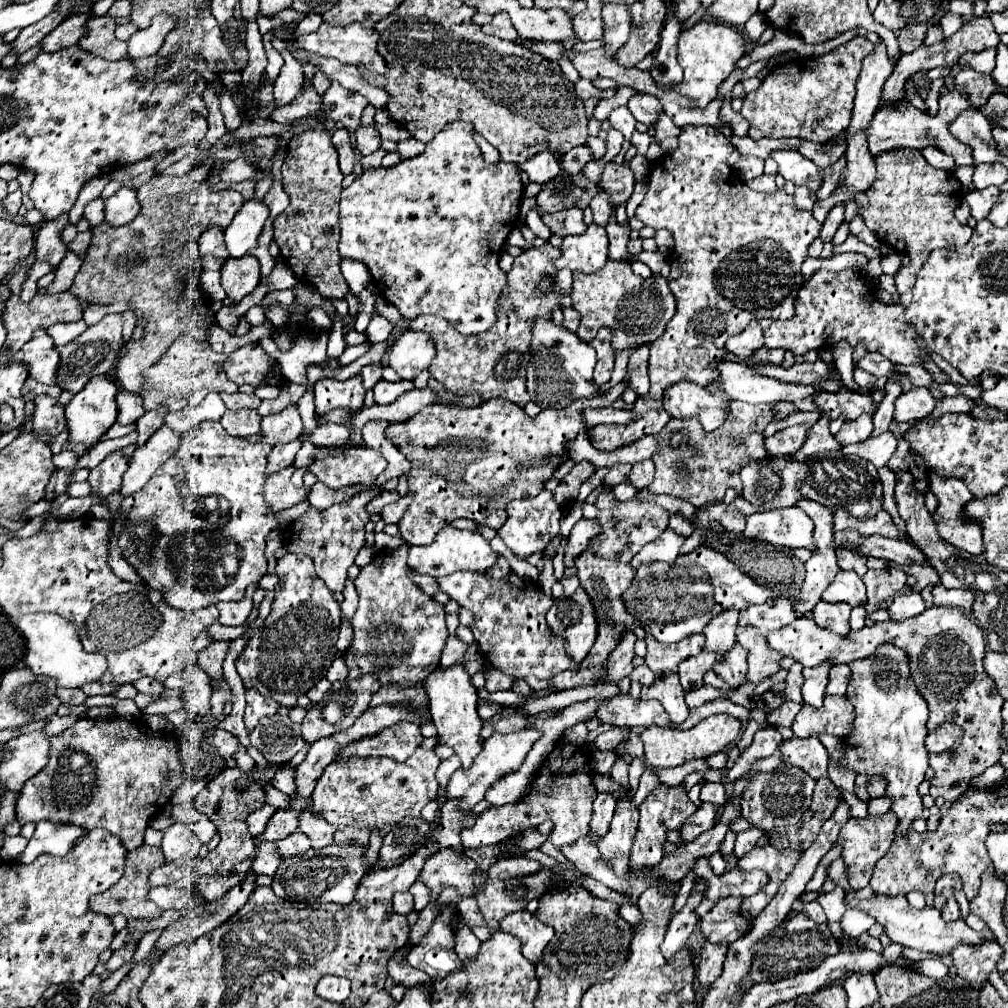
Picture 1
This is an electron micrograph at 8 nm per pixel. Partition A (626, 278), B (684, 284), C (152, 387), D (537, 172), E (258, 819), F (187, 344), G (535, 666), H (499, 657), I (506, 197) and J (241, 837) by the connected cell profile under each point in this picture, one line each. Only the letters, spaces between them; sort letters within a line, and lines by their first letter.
A
B
C F
D
E
G H
I
J

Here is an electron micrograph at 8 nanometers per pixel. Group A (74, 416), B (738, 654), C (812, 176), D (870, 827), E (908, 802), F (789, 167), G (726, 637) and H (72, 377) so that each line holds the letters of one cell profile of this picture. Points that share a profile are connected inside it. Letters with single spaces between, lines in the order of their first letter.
A
B
C F
D
E
G
H

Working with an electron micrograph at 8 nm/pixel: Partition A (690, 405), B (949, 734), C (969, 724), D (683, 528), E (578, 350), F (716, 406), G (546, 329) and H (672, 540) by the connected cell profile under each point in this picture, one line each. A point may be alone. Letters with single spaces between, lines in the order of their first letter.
A F
B
C
D
E G
H

